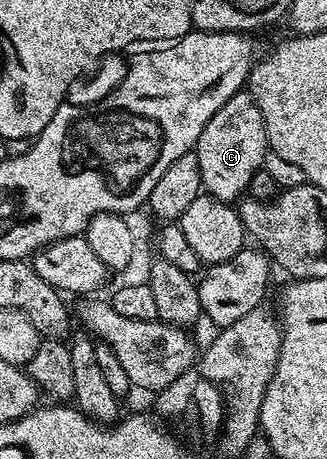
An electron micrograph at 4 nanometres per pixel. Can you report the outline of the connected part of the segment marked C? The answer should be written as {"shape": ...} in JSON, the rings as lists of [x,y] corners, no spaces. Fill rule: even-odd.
{"shape":[[[249,92],[232,96],[232,100],[208,120],[204,132],[198,137],[196,153],[205,193],[221,202],[234,204],[249,191],[252,176],[263,169],[268,153],[264,116]]]}

